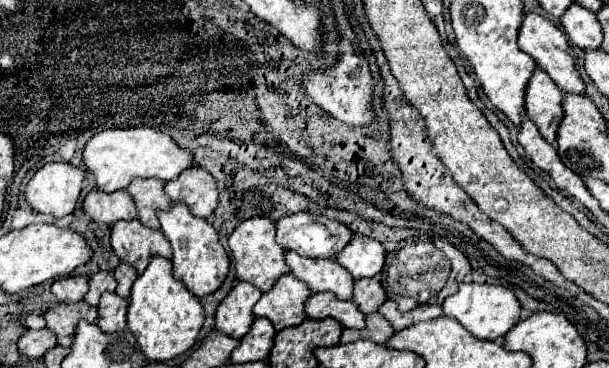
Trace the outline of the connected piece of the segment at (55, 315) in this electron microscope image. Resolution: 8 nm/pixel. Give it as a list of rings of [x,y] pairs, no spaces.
[[[84,300],[80,302],[56,302],[52,308],[48,308],[44,314],[46,320],[46,328],[52,328],[56,338],[58,338],[58,346],[68,348],[72,344],[78,320],[86,320],[86,322],[96,322],[96,308],[88,306]]]

